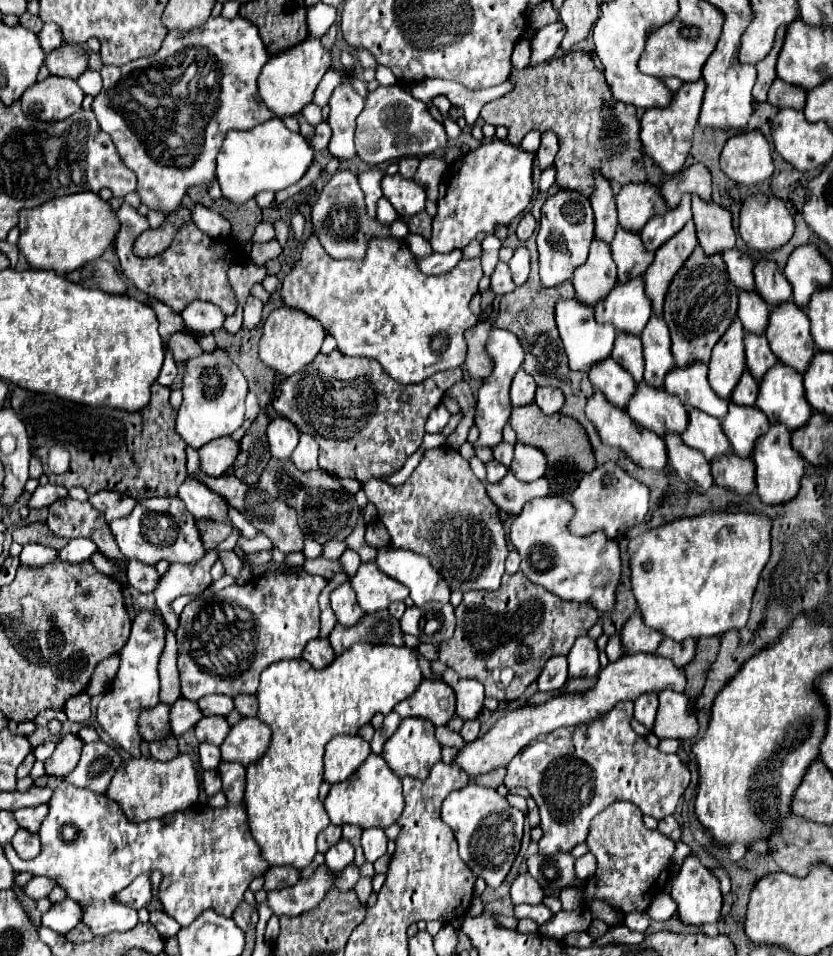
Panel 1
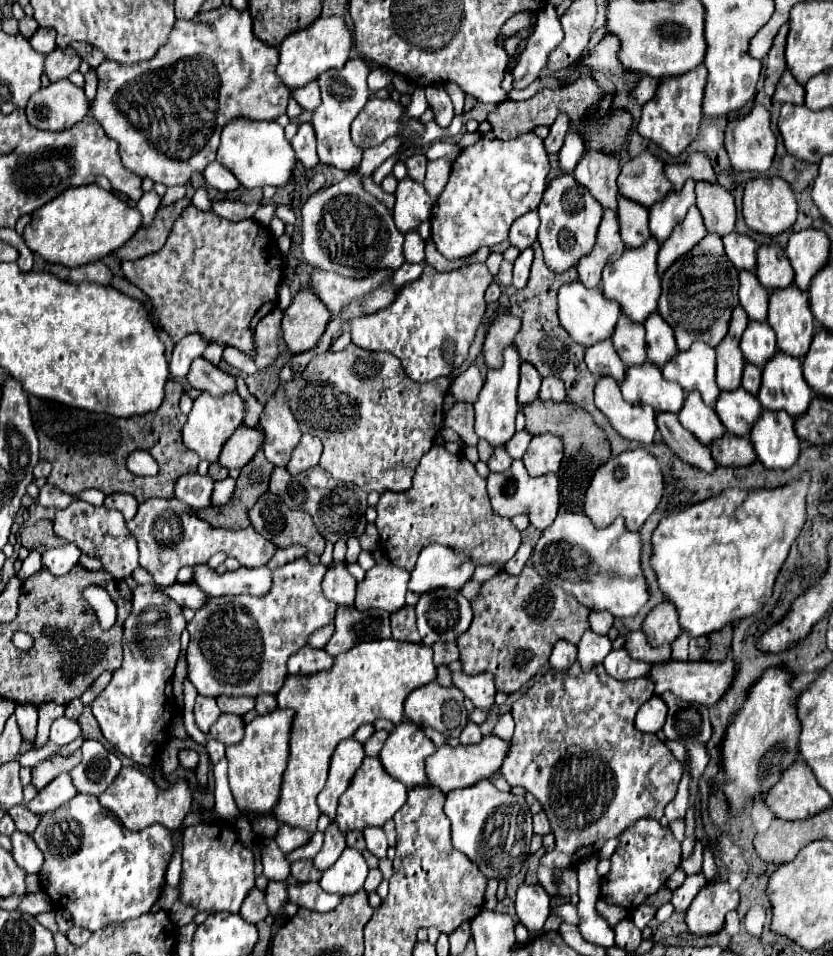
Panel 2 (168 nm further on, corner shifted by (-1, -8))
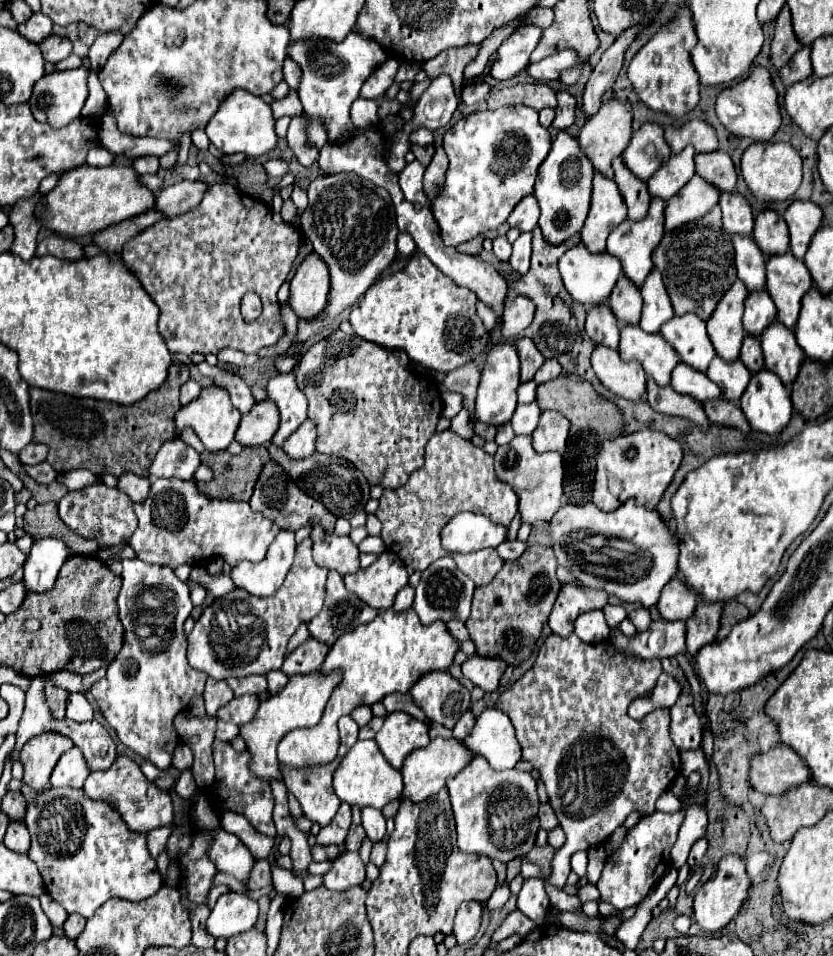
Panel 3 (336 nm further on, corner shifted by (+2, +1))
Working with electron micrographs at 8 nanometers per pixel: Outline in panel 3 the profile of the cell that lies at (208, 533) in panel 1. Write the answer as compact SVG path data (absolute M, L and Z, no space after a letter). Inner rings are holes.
M245 447L239 455L231 455L223 465L213 465L213 479L209 483L199 483L199 489L215 499L249 501L261 467L267 461L267 447Z

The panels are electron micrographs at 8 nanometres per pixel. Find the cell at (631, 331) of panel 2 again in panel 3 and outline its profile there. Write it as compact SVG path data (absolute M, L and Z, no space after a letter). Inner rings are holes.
M621 275L621 281L617 281L613 293L609 295L609 305L619 321L633 325L639 323L643 297L637 285L629 285L629 281L625 281L625 275Z

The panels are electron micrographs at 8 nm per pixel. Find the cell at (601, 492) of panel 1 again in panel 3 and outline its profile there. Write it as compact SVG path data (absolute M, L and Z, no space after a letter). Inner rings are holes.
M649 427L639 429L635 433L623 433L613 441L605 441L597 457L591 501L603 511L613 511L629 499L635 499L639 505L647 509L655 509L663 493L667 491L669 483L673 481L673 475L679 469L681 459L681 443L669 437L667 433L651 431Z

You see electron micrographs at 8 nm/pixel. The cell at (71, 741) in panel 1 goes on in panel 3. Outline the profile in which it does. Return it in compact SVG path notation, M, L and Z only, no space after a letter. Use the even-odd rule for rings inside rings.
M45 733L45 737L33 737L33 741L27 741L19 757L25 769L23 781L31 789L41 793L45 785L49 785L49 777L55 763L71 745L73 741L59 733Z

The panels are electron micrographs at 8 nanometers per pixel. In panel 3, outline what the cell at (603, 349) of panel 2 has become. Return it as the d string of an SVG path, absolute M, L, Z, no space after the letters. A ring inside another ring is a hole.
M609 303L607 305L593 305L587 311L585 331L595 343L603 343L611 349L617 349L619 327L617 327L617 319L613 317L613 311L609 309Z

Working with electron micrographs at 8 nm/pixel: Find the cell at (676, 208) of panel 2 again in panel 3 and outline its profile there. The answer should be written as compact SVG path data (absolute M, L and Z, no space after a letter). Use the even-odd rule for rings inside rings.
M685 147L681 153L673 153L669 161L647 181L649 193L669 201L693 175L695 175L695 149Z

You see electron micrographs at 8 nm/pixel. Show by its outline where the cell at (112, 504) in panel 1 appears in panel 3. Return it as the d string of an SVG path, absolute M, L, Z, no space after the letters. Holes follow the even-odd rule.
M125 473L119 477L119 485L117 485L121 491L129 493L129 497L133 501L145 501L145 497L149 495L149 479L147 477L139 477L135 473Z

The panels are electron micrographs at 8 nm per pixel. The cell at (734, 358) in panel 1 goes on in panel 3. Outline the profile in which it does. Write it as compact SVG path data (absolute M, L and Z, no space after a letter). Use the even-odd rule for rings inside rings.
M735 281L729 287L729 293L725 293L725 297L721 297L721 301L717 303L713 317L709 317L707 321L709 339L717 355L721 355L725 361L735 361L739 357L741 341L745 337L741 317L747 293L749 291L745 289L745 285L741 285L741 281Z

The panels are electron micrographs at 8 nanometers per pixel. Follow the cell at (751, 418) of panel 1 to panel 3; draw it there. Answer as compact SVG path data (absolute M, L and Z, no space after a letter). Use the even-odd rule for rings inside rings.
M715 355L713 361L709 363L707 377L721 387L723 399L737 403L751 379L751 373L749 373L749 369L745 369L745 365L741 365L741 359L727 363Z

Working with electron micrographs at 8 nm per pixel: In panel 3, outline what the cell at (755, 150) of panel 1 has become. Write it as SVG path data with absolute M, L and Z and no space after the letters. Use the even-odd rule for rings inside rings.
M755 67L751 75L747 75L743 81L725 87L717 95L717 117L731 133L739 137L749 137L753 141L769 141L781 125L779 95L773 85L771 71L767 67Z

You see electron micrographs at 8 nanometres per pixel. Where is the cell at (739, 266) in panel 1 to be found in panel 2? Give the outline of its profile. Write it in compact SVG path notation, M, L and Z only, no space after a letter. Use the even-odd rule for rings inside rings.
M732 232L722 238L726 256L728 260L738 268L738 270L748 270L754 272L756 268L756 244L750 236L742 236L738 232Z

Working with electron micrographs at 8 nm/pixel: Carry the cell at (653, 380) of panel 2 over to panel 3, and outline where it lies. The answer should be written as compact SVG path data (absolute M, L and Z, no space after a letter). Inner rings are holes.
M621 325L621 341L619 341L621 359L629 361L637 357L647 375L651 375L657 385L669 385L671 371L681 361L669 345L665 345L665 337L661 333L645 333L639 325Z

